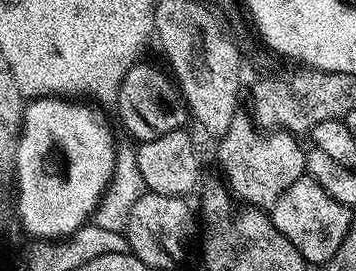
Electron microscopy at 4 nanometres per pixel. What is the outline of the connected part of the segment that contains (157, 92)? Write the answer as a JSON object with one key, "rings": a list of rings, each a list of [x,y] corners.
{"rings":[[[137,62],[131,66],[129,73],[125,73],[117,104],[119,119],[123,122],[124,129],[135,138],[135,141],[145,143],[157,137],[165,137],[165,133],[182,131],[189,123],[187,102],[183,100],[178,82],[166,70],[163,72],[161,68],[147,62]]]}

